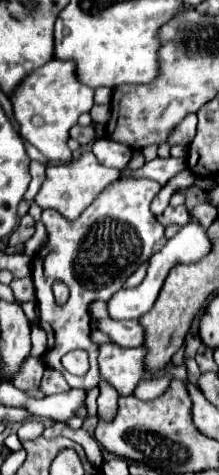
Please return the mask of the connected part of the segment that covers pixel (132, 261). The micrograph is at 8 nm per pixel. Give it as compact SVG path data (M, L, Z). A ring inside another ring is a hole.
M116 179L76 221L60 217L60 213L54 209L42 213L42 221L48 231L48 243L36 253L32 261L32 281L38 295L40 327L48 333L48 351L42 355L42 361L48 367L62 371L68 385L74 389L88 391L100 381L96 363L98 345L90 341L88 305L96 299L108 301L118 289L122 289L138 265L150 257L152 245L164 237L164 227L150 211L150 201L160 189L162 185L152 179ZM54 281L62 281L70 289L70 297L64 305L54 301ZM74 349L84 349L90 357L90 371L82 377L70 375L60 361Z

